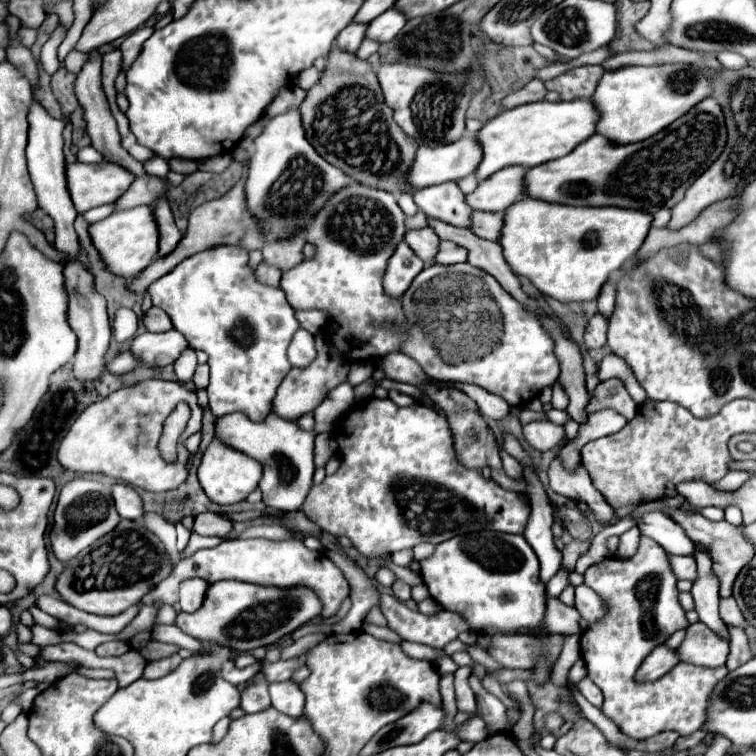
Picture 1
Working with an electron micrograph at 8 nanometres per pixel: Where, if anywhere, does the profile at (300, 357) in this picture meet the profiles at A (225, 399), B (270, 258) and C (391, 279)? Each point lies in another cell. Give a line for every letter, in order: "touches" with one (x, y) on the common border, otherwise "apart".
A: touches (288, 346)
B: apart
C: apart

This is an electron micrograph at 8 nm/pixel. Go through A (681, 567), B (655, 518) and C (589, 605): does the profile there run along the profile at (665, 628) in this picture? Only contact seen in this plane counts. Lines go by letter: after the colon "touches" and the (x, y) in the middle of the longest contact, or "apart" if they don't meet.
A: touches (672, 568)
B: touches (656, 542)
C: touches (602, 599)

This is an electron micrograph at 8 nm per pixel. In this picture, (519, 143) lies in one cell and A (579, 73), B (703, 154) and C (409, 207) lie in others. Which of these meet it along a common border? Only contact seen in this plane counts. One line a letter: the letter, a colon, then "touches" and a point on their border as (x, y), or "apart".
A: touches (576, 98)
B: touches (563, 155)
C: apart

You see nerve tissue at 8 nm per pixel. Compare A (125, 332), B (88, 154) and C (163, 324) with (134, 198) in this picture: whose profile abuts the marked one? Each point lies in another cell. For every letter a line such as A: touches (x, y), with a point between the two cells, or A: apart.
A: apart
B: apart
C: apart

